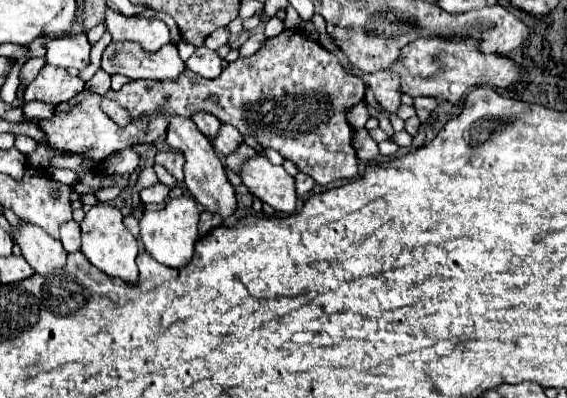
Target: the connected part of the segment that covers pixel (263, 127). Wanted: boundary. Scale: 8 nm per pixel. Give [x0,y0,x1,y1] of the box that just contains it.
[25,30,365,186]

